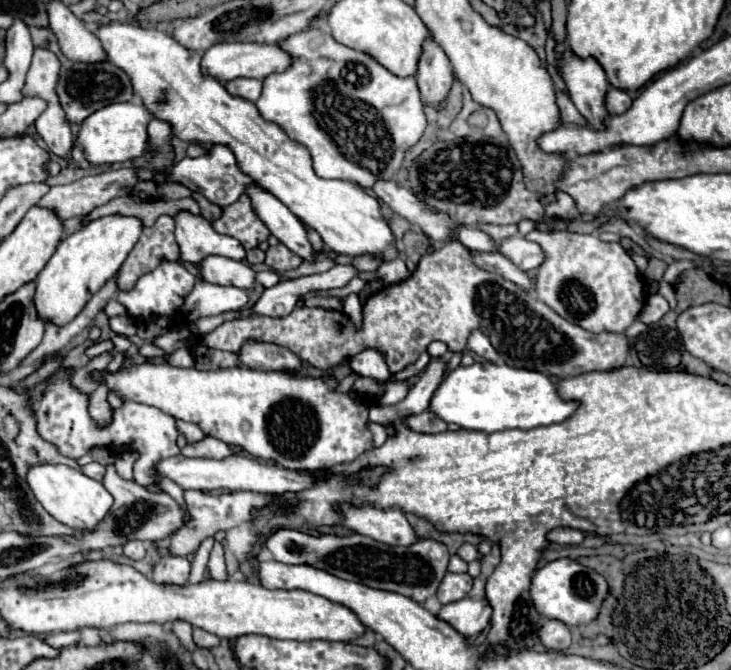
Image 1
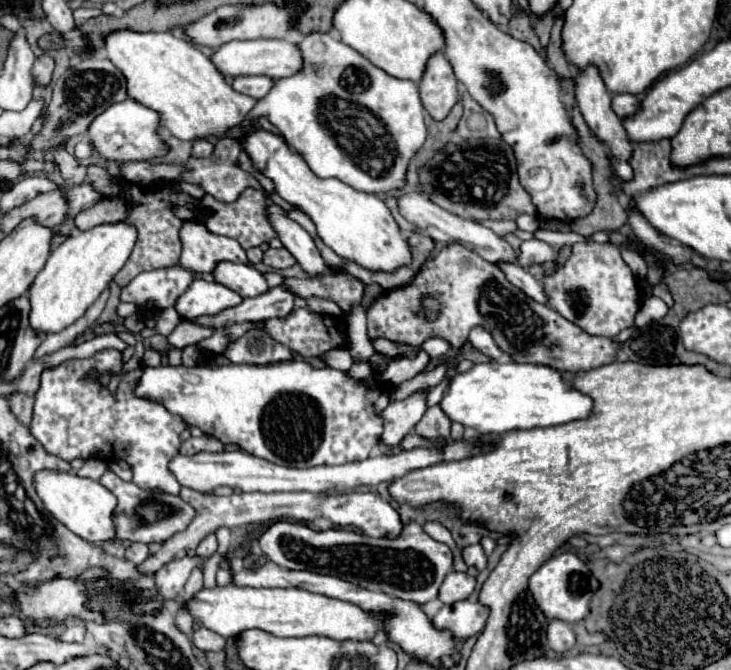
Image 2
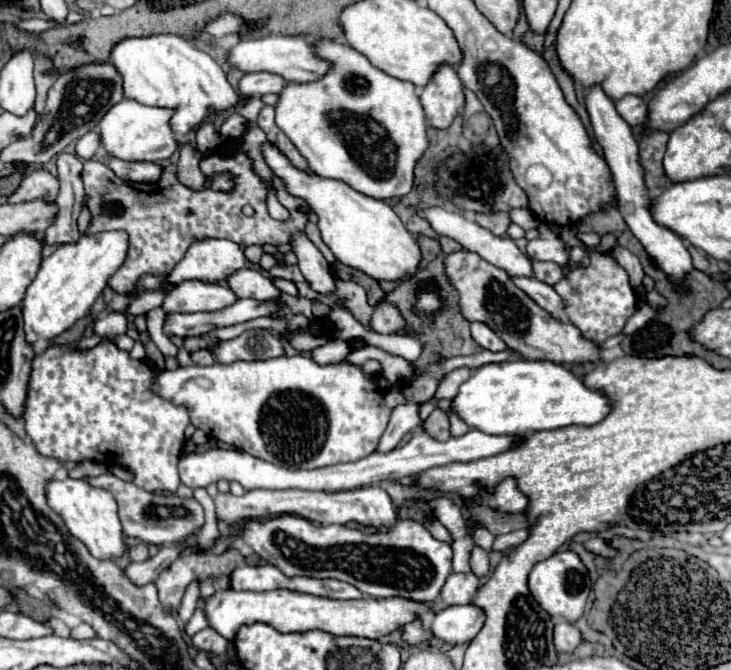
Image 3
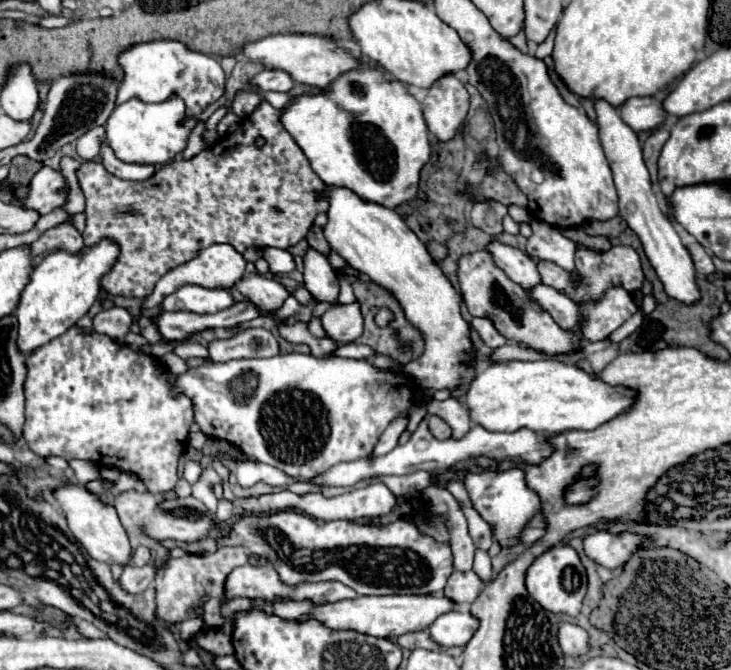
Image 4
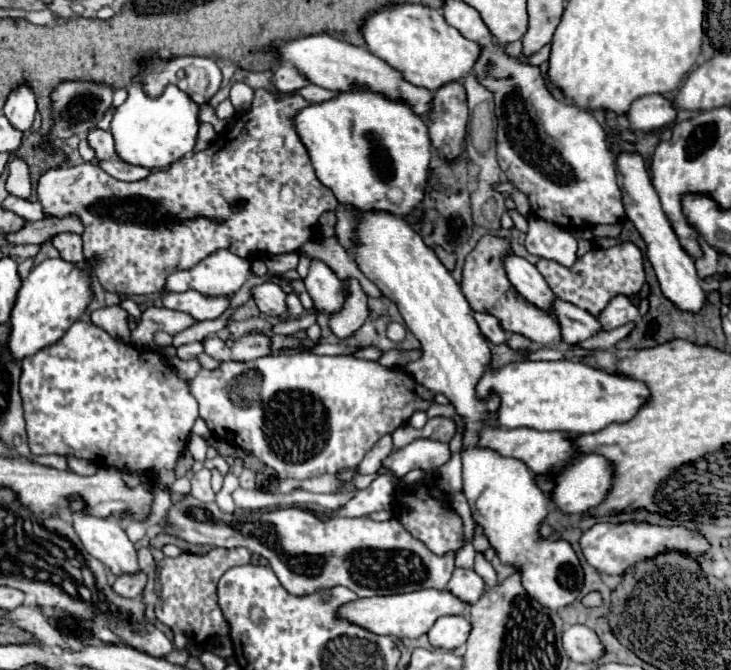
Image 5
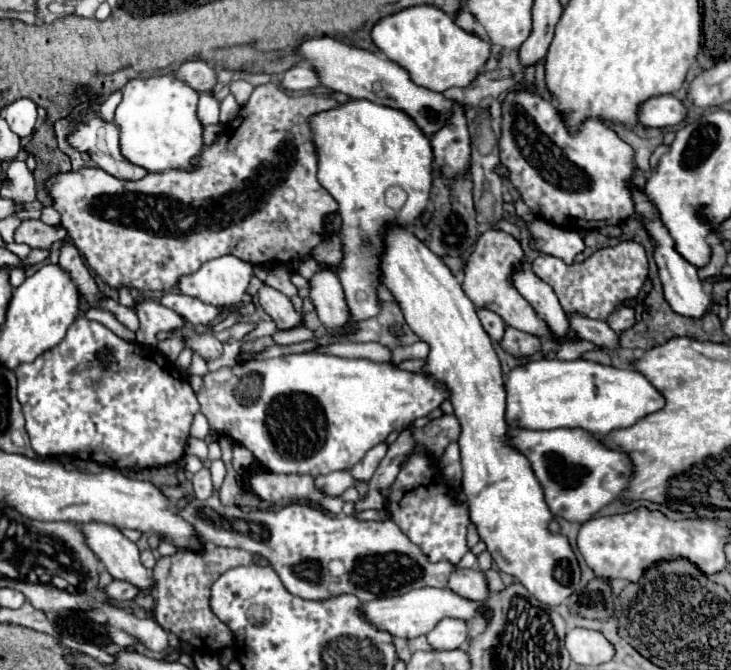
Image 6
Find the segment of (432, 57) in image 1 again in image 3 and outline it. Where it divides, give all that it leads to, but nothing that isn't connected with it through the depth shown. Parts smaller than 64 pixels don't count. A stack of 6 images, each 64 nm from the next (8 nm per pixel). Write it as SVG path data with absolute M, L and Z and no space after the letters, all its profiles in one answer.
M440 64L420 94L428 124L448 128L464 106L464 86L452 64Z

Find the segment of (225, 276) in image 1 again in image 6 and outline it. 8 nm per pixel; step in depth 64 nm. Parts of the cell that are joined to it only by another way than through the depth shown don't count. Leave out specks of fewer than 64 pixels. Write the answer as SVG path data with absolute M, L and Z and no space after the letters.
M262 286L258 290L258 304L264 308L264 312L278 324L280 330L290 330L294 326L302 324L302 314L298 314L292 304L290 298L284 296L282 292L278 292L272 286Z

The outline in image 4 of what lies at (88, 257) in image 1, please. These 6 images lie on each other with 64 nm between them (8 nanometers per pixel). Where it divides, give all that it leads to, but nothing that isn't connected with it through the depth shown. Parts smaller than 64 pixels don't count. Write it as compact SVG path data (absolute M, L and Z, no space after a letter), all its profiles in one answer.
M100 240L96 246L82 246L80 252L56 250L50 252L32 272L30 284L24 288L20 304L16 308L18 316L18 348L22 352L34 352L36 348L48 344L50 340L72 328L96 302L100 294L100 280L116 264L120 246L114 240Z

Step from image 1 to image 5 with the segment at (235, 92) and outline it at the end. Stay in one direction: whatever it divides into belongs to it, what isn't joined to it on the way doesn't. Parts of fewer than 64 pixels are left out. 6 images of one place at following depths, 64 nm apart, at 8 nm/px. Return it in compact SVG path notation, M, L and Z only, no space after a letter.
M278 66L274 72L272 72L272 78L270 78L270 84L274 90L282 92L282 94L290 94L302 86L308 84L308 80L304 76L300 76L300 72L292 66Z

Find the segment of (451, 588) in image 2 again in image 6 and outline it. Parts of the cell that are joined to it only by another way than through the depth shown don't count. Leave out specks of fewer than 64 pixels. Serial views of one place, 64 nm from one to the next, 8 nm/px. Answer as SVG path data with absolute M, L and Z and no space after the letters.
M456 568L448 580L448 588L452 592L456 592L458 596L474 600L474 602L482 602L490 594L484 574L474 568L470 568L470 570Z

